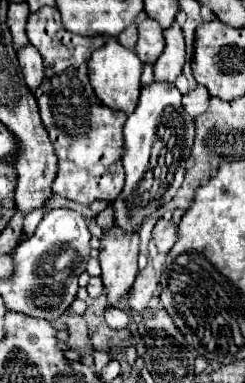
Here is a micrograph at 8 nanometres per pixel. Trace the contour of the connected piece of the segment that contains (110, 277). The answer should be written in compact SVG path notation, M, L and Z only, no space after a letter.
M112 227L100 241L98 259L108 307L120 307L138 273L138 231L134 235L122 235L122 231Z

